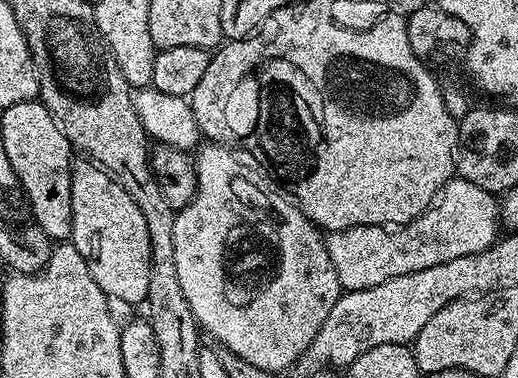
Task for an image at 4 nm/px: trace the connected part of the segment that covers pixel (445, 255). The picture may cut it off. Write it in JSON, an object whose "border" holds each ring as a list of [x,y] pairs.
{"border":[[[460,175],[450,177],[437,195],[437,200],[425,212],[420,213],[414,221],[406,225],[390,227],[388,225],[360,225],[343,231],[324,234],[327,255],[331,255],[331,267],[335,267],[335,275],[339,275],[342,290],[366,289],[379,287],[379,283],[387,283],[387,279],[395,279],[399,275],[411,275],[415,271],[427,271],[431,267],[439,267],[439,263],[451,263],[451,259],[463,259],[463,255],[475,255],[479,251],[489,249],[498,240],[499,201],[496,196],[483,187],[475,187]]]}

